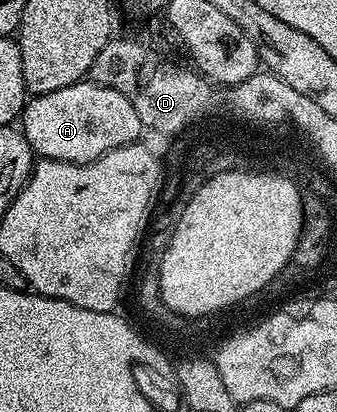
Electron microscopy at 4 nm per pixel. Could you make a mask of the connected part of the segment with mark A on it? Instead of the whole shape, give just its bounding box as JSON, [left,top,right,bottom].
[20,81,144,163]

